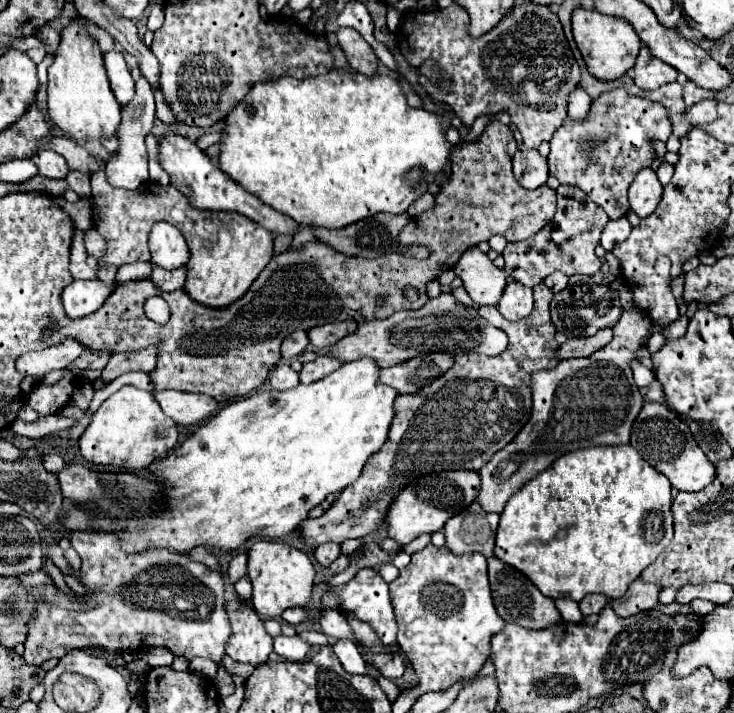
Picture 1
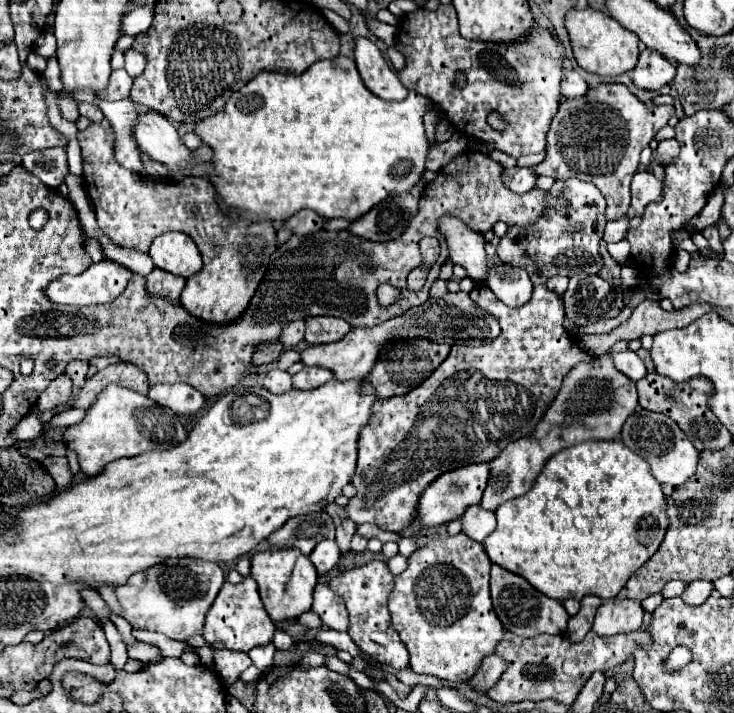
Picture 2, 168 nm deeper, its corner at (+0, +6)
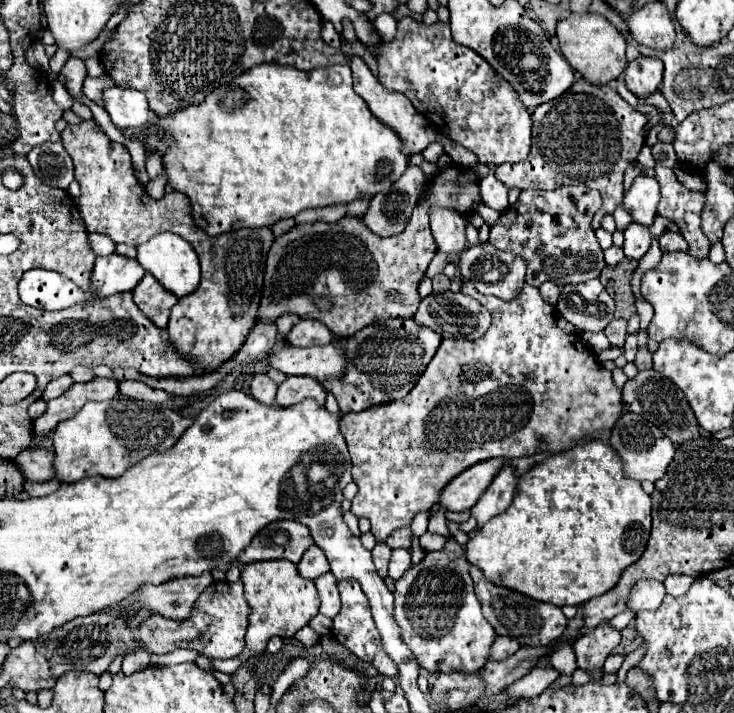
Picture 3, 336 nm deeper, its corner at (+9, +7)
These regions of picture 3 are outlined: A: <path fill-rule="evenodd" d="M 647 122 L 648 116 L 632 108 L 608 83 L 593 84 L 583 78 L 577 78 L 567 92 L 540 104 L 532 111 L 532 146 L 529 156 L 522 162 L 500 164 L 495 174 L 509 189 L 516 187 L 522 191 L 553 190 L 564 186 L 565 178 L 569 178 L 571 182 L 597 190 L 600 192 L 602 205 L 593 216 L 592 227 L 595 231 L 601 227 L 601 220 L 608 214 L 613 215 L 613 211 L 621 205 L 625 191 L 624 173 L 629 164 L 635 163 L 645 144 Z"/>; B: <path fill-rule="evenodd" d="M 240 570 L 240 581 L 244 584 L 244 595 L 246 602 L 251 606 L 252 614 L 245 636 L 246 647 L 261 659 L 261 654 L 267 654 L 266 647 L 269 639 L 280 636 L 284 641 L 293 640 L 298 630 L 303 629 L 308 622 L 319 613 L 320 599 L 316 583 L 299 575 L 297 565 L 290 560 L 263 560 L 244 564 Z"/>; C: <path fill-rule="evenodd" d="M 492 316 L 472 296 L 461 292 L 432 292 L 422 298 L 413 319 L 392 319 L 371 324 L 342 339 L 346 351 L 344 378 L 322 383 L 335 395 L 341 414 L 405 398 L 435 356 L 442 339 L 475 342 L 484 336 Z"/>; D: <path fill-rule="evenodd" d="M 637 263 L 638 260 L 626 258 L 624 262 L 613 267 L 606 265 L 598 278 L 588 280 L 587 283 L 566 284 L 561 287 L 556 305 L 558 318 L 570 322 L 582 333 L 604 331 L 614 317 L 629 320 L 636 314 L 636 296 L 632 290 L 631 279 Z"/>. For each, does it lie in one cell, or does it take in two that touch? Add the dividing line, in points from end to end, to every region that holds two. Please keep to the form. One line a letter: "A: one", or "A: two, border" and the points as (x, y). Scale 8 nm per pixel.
A: one
B: one
C: two, border (411, 319), (435, 331), (442, 338)
D: two, border (598, 278), (615, 304), (614, 316)

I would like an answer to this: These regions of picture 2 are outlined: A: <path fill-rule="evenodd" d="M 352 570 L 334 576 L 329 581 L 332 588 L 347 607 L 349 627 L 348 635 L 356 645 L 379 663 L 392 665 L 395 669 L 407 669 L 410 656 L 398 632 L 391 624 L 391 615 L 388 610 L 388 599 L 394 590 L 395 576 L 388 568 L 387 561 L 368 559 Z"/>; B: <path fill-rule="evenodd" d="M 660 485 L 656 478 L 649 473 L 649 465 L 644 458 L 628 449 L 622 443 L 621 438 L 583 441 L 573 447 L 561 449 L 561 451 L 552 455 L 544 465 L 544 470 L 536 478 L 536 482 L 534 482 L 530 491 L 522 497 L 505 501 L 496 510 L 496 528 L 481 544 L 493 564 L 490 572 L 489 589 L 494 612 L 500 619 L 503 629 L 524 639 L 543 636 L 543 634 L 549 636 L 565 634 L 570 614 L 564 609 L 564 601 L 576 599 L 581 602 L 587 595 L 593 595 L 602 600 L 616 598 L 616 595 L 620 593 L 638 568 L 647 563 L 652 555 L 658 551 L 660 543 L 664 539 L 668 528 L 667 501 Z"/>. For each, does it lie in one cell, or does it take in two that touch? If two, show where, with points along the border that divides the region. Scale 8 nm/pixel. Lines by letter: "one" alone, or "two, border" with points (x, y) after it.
A: one
B: two, border (493, 564), (498, 564), (522, 576), (545, 595), (562, 602)

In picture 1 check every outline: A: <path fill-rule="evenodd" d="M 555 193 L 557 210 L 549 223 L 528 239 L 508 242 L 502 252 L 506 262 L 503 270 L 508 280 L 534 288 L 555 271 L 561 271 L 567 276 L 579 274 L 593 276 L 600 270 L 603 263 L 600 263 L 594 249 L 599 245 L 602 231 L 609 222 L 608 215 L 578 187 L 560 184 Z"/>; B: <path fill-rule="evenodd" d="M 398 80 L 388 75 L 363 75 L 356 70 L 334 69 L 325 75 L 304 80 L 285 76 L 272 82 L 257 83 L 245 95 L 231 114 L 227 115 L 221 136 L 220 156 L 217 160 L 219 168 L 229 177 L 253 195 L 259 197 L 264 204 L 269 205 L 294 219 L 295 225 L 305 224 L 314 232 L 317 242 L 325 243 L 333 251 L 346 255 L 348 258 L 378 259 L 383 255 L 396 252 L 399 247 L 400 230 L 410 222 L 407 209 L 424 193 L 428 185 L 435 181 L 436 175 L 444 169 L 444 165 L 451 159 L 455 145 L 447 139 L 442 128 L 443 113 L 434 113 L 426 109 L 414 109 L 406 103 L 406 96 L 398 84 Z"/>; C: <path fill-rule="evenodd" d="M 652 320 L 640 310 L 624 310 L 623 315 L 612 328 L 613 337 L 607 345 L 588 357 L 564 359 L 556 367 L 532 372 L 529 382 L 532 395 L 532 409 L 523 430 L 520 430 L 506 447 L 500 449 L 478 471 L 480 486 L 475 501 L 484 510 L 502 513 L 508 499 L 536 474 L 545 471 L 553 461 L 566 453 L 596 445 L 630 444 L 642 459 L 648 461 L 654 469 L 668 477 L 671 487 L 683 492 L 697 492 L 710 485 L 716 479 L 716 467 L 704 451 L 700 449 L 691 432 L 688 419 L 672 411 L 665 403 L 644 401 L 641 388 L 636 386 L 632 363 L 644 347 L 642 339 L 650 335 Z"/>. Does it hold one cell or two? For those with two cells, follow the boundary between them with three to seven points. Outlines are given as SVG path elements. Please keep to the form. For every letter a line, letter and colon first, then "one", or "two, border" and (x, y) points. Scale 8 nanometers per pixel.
A: one
B: two, border (405, 212), (371, 214), (338, 228), (316, 225), (308, 227)
C: two, border (645, 402), (632, 424), (629, 443)

